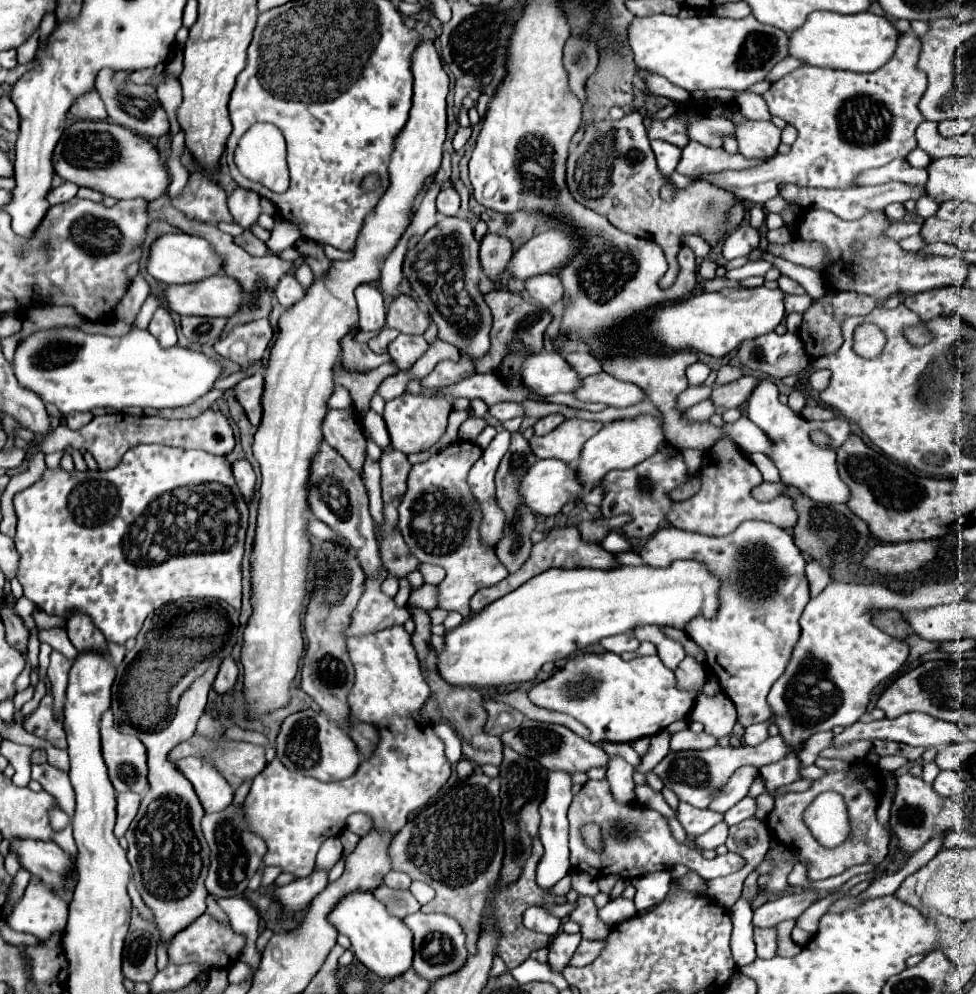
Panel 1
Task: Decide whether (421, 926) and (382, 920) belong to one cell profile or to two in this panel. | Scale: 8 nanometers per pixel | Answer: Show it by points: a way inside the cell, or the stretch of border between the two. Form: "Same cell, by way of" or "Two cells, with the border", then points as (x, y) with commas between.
Two cells, with the border (403, 919), (404, 924), (406, 924), (406, 926), (410, 928), (411, 935), (413, 937), (414, 955), (412, 967)

